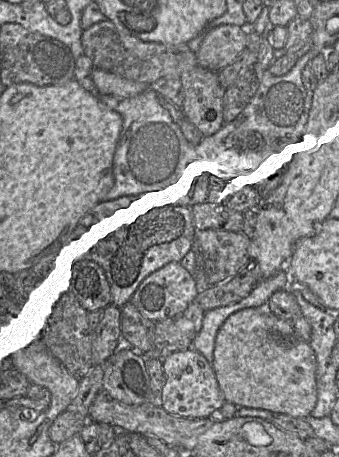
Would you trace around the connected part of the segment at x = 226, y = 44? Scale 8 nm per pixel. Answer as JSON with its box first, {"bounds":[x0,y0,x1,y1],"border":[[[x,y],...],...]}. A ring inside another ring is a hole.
{"bounds":[196,24,248,72],"border":[[[224,24],[209,29],[196,52],[197,66],[219,72],[247,49],[248,31],[237,25]]]}

